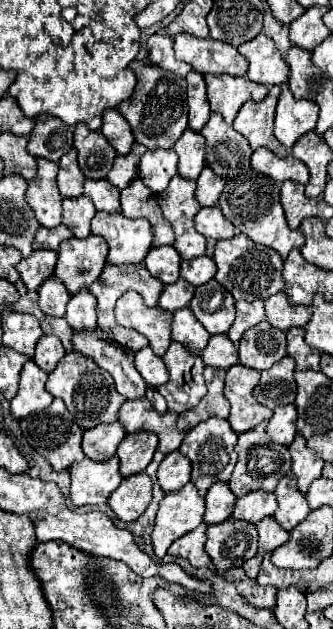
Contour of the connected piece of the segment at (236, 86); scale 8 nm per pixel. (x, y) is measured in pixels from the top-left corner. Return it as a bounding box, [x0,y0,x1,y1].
[207,75,267,123]

